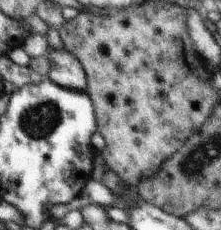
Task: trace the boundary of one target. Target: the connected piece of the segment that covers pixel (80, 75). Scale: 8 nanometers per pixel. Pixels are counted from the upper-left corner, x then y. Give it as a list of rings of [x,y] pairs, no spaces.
[[[65,49],[59,51],[45,51],[50,61],[48,80],[63,89],[85,92],[87,89],[87,75],[77,58],[67,53]]]

